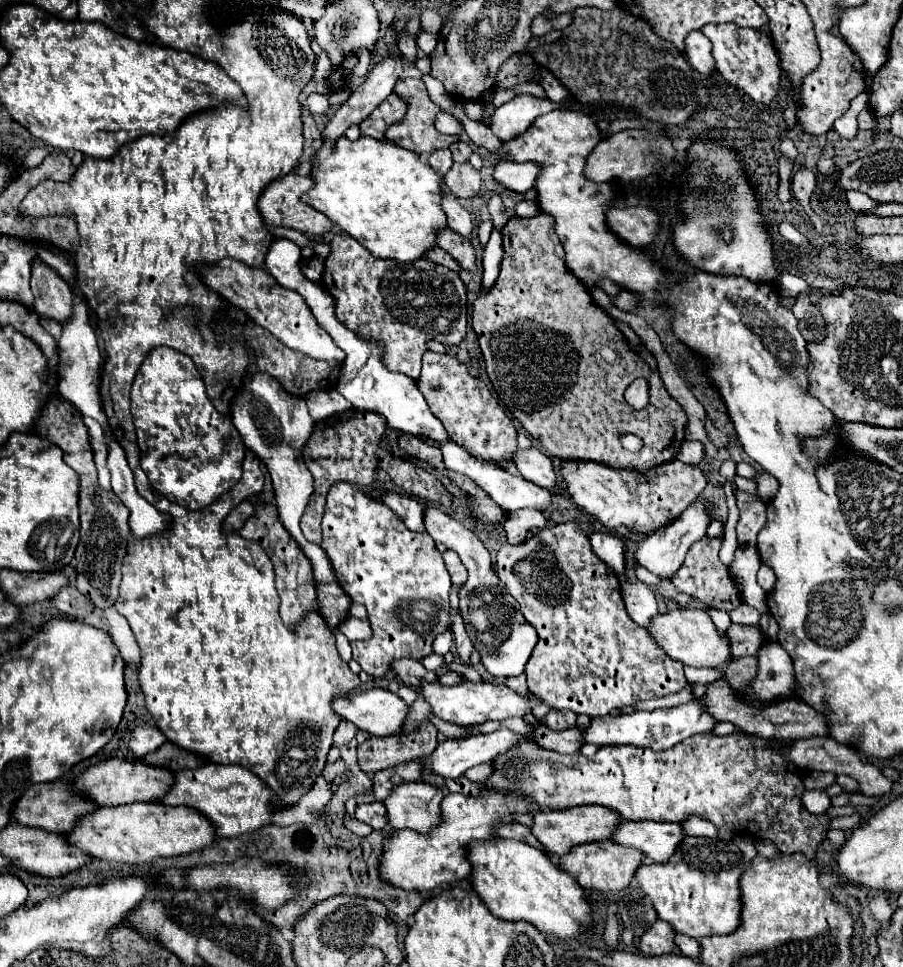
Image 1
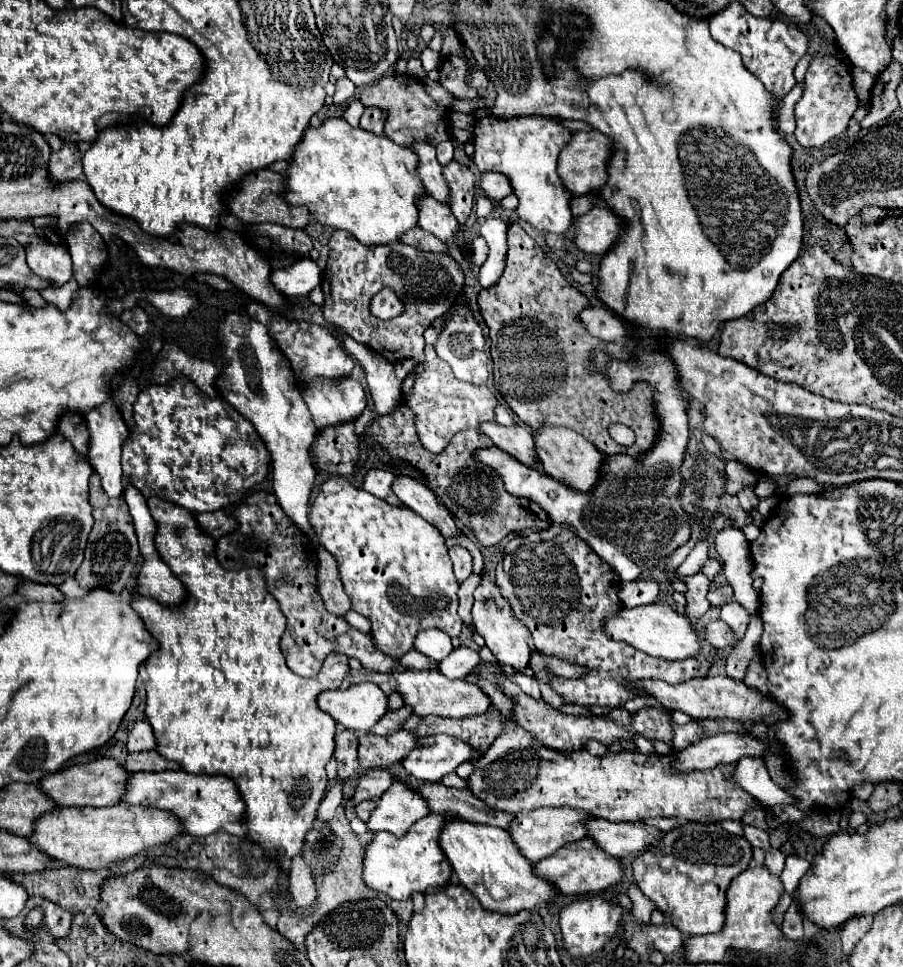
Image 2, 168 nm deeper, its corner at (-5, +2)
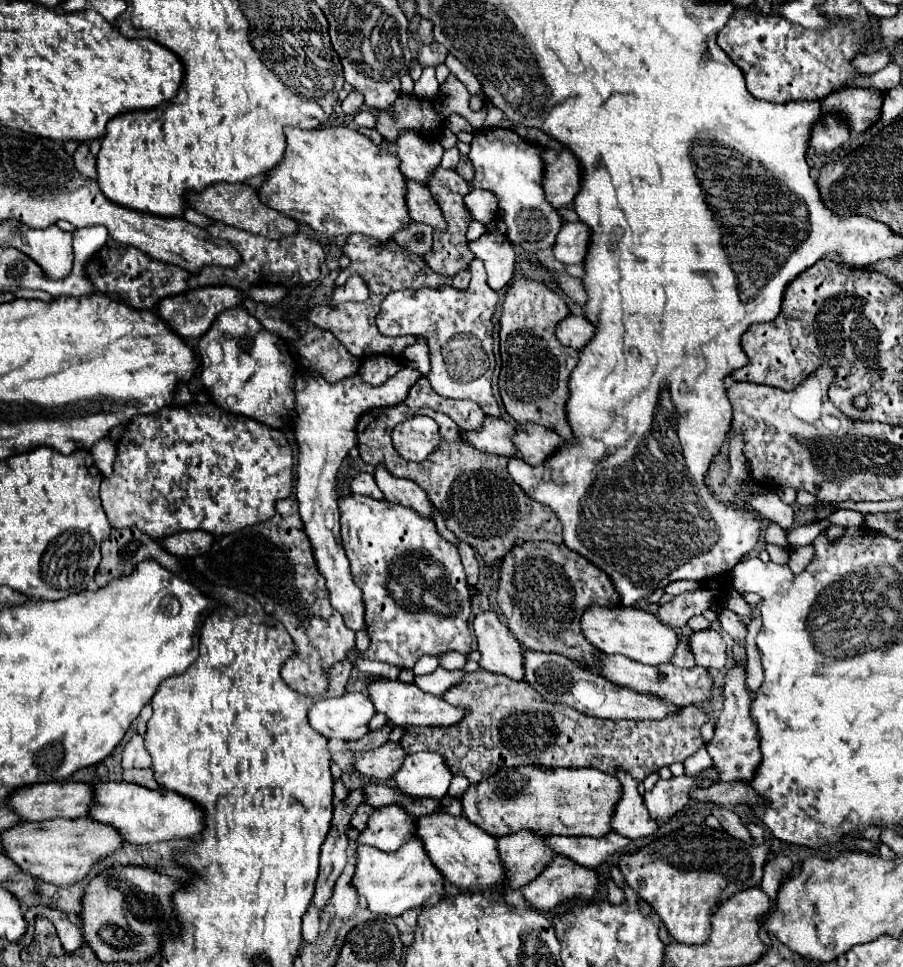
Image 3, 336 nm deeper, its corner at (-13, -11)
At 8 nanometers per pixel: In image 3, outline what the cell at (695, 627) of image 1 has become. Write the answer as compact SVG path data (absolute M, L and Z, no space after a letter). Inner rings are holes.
M590 606L580 616L580 626L584 638L600 652L622 654L628 656L630 660L640 660L642 664L652 664L652 666L670 662L678 644L678 634L670 626L662 624L652 612L638 608Z

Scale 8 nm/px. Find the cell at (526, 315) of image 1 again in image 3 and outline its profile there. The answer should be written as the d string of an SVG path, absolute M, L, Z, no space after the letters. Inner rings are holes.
M520 274L516 276L514 286L506 292L504 304L502 304L502 316L500 316L500 360L502 360L502 370L500 370L500 396L504 402L506 412L516 420L516 422L534 422L540 426L546 426L554 430L560 438L564 440L574 440L568 420L566 420L566 400L568 400L568 376L572 368L576 366L578 360L578 350L574 348L564 348L558 344L554 336L554 326L562 320L562 316L568 316L568 306L564 300L554 294L550 288L536 280L522 278Z

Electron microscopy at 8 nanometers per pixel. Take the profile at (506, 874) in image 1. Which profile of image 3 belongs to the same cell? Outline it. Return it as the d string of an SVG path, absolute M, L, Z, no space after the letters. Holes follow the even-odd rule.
M446 810L418 816L414 836L422 840L428 858L440 870L444 880L468 892L502 892L500 880L504 866L500 864L496 852L496 840L492 840L492 836L488 836L482 828L476 828L476 824L472 824L464 816L452 816Z

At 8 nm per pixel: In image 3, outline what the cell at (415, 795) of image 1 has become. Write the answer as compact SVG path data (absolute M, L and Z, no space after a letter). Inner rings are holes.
M384 806L370 814L366 828L358 834L356 842L374 846L382 852L394 852L412 838L412 818L400 806Z

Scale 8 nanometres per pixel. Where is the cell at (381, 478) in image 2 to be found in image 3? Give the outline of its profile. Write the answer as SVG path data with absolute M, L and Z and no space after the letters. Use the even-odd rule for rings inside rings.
M358 472L352 482L350 482L350 490L354 494L364 494L364 496L372 496L376 500L382 500L382 492L380 488L376 488L376 482L374 482L374 476L368 474L368 472Z

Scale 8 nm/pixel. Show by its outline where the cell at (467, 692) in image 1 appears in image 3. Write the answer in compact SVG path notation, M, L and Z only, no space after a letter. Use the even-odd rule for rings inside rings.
M388 678L374 680L366 686L366 692L374 710L384 714L394 726L448 726L448 724L456 724L456 720L464 716L460 708L452 708L450 704L444 704L440 696L426 694L414 684L404 684L400 680L388 680Z

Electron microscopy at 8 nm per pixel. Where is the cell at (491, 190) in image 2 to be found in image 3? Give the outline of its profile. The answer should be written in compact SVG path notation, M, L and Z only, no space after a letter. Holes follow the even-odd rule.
M470 190L464 196L464 206L472 214L472 218L484 226L488 226L496 218L496 200L492 200L490 192Z

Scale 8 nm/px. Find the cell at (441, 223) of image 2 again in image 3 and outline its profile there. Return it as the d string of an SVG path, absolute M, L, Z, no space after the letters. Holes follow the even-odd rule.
M406 180L406 206L414 222L424 222L434 230L440 228L440 208L432 200L428 188L420 182Z

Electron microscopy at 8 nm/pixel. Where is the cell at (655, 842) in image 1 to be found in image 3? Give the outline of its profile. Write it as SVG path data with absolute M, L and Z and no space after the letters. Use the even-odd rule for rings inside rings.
M608 832L602 838L594 838L594 836L548 836L544 842L552 852L566 856L572 862L586 866L586 868L596 868L608 856L624 850L630 844L628 838L624 838L616 832Z

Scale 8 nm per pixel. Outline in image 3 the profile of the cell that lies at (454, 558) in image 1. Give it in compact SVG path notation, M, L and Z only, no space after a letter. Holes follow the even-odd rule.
M458 542L458 552L460 552L460 558L462 558L462 564L464 564L464 572L466 572L466 578L468 578L468 584L470 588L478 582L478 560L476 560L476 554L474 554L474 548L468 544L468 542Z

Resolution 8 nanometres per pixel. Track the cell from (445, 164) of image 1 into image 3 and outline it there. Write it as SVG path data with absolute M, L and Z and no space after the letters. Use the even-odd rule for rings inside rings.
M448 148L448 150L444 150L444 156L442 156L440 166L442 166L442 168L456 168L458 160L460 160L458 148Z

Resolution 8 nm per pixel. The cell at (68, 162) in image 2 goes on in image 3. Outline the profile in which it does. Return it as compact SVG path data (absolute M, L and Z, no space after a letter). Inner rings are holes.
M80 144L78 150L74 152L74 162L80 174L88 178L96 178L96 158L90 154L88 144Z

